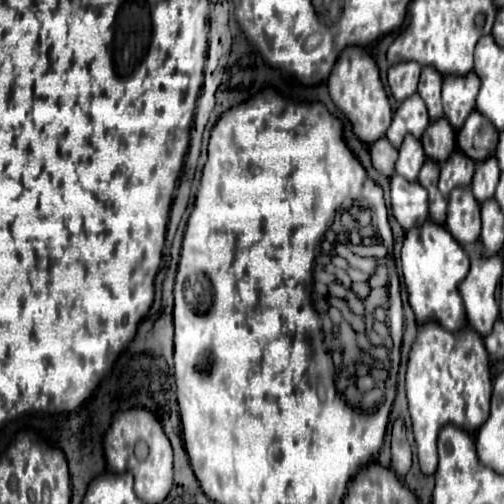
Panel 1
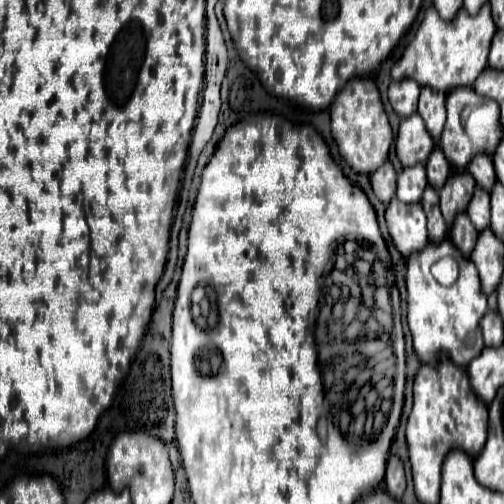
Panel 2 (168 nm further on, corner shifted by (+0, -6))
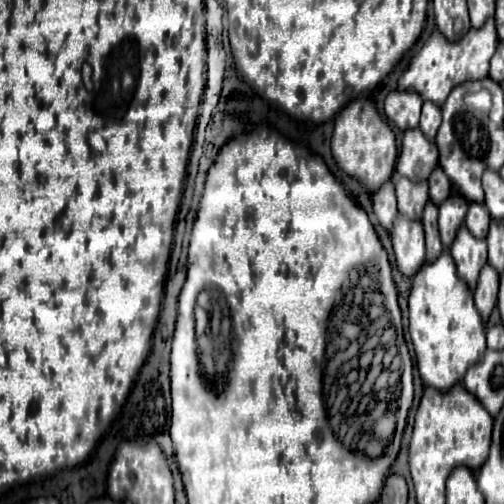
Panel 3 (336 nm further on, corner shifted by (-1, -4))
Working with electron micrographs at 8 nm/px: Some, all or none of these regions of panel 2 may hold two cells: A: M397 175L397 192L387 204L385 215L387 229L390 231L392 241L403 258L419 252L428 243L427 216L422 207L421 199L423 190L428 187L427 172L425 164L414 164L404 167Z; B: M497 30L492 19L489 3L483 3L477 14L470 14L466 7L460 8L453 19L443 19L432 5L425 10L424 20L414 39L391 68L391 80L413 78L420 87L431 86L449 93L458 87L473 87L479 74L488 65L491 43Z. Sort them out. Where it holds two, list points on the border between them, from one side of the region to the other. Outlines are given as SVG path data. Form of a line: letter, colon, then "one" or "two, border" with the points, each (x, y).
A: two, border (396, 195), (401, 201), (406, 203), (420, 202)
B: one

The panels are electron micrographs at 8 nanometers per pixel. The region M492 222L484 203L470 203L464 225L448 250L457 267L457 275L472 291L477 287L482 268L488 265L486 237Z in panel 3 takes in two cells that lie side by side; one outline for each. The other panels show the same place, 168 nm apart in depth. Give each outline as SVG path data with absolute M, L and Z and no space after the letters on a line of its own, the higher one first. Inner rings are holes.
M484 203L469 204L464 226L467 227L473 237L486 239L492 222L491 215L488 215L487 207L484 207Z
M462 225L458 235L452 244L452 260L457 267L457 275L467 287L475 291L482 268L488 265L488 249L486 239L479 239L472 236L467 227Z

